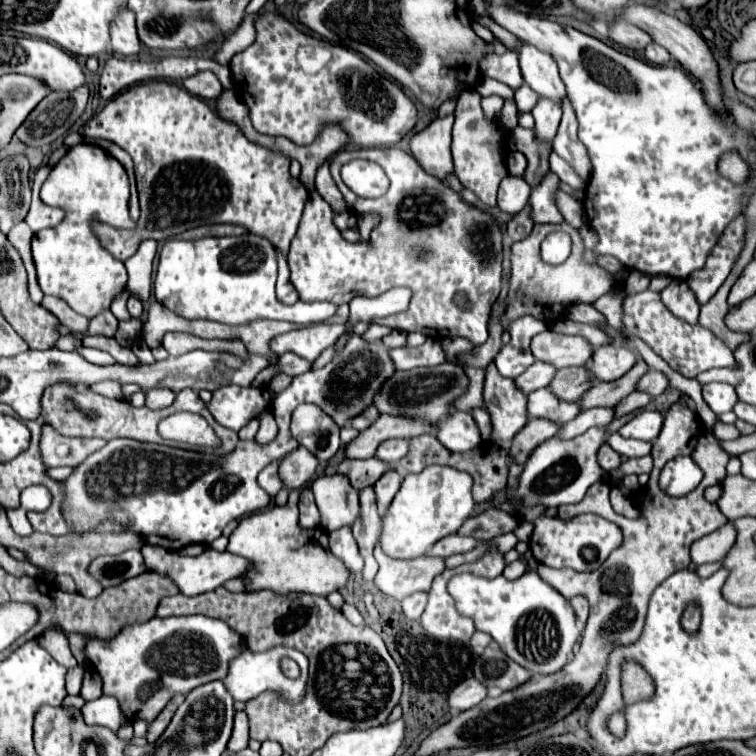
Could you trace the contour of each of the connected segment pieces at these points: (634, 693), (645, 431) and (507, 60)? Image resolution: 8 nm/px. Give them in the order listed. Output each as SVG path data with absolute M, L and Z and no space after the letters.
M626 662L622 670L622 692L626 702L638 702L652 694L652 680L636 666L634 662Z
M644 410L644 412L636 414L628 424L624 424L618 430L618 434L624 438L636 438L636 440L652 442L660 434L662 424L664 424L664 416L660 412Z
M506 50L502 54L488 54L484 62L480 62L482 74L496 78L500 82L506 82L512 90L516 90L522 84L522 74L518 68L518 54L514 50Z

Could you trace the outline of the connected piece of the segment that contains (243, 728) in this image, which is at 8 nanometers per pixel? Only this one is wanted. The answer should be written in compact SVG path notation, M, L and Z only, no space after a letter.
M236 712L234 716L234 732L228 742L230 752L240 752L248 748L248 718L244 712Z

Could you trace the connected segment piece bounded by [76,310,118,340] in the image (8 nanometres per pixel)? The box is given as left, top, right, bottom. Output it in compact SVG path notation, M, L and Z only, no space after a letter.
M102 310L98 316L90 320L90 328L84 334L76 332L76 338L82 340L86 334L102 334L102 336L114 336L118 330L118 320L110 310Z

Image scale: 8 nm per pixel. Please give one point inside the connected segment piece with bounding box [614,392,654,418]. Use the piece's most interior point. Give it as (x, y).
(636, 400)

